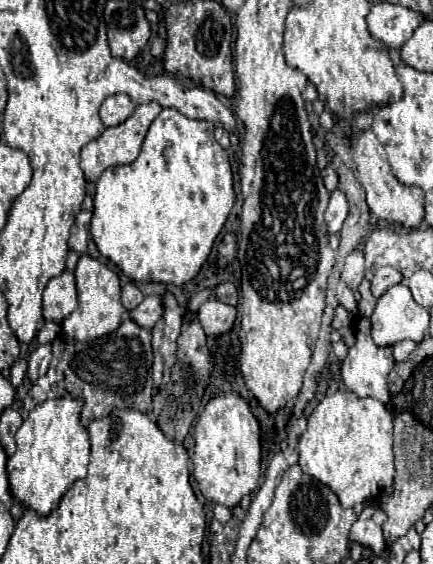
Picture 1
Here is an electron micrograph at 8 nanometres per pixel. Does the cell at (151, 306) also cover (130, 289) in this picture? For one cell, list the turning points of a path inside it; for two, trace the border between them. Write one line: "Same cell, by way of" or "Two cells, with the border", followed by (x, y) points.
Two cells, with the border (127, 314), (131, 312), (131, 310), (137, 308), (137, 306), (139, 306), (139, 304), (141, 304), (141, 302), (144, 300), (144, 297)

